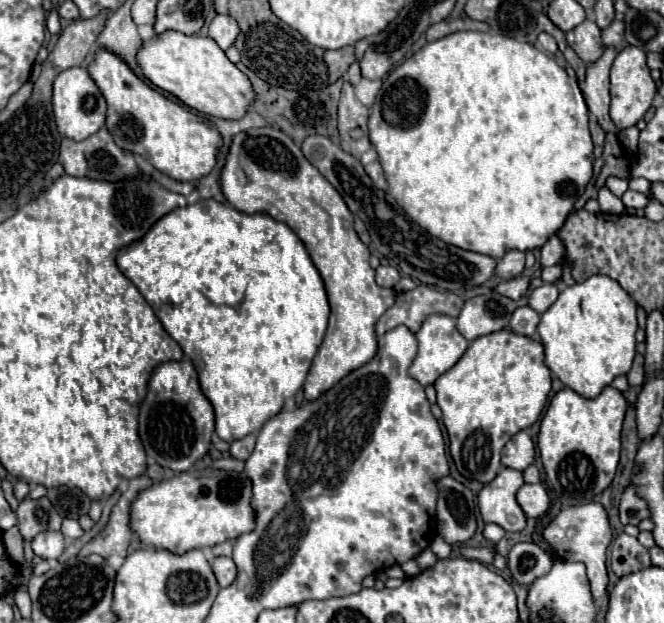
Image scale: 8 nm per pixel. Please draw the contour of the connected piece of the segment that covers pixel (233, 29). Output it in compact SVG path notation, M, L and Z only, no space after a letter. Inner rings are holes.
M216 14L214 20L210 22L210 32L208 32L208 36L210 36L222 50L226 50L226 48L230 48L230 46L234 44L238 32L240 32L240 30L238 30L238 24L234 22L234 18Z

